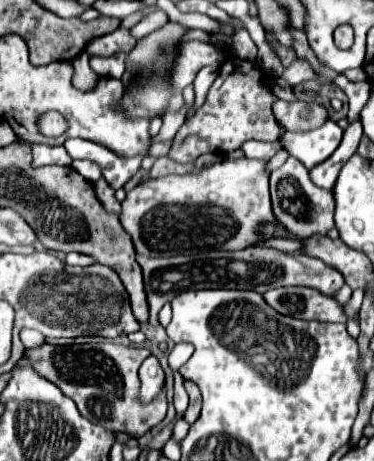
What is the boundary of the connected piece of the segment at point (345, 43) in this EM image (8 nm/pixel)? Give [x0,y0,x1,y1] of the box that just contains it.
[335,25,354,49]

